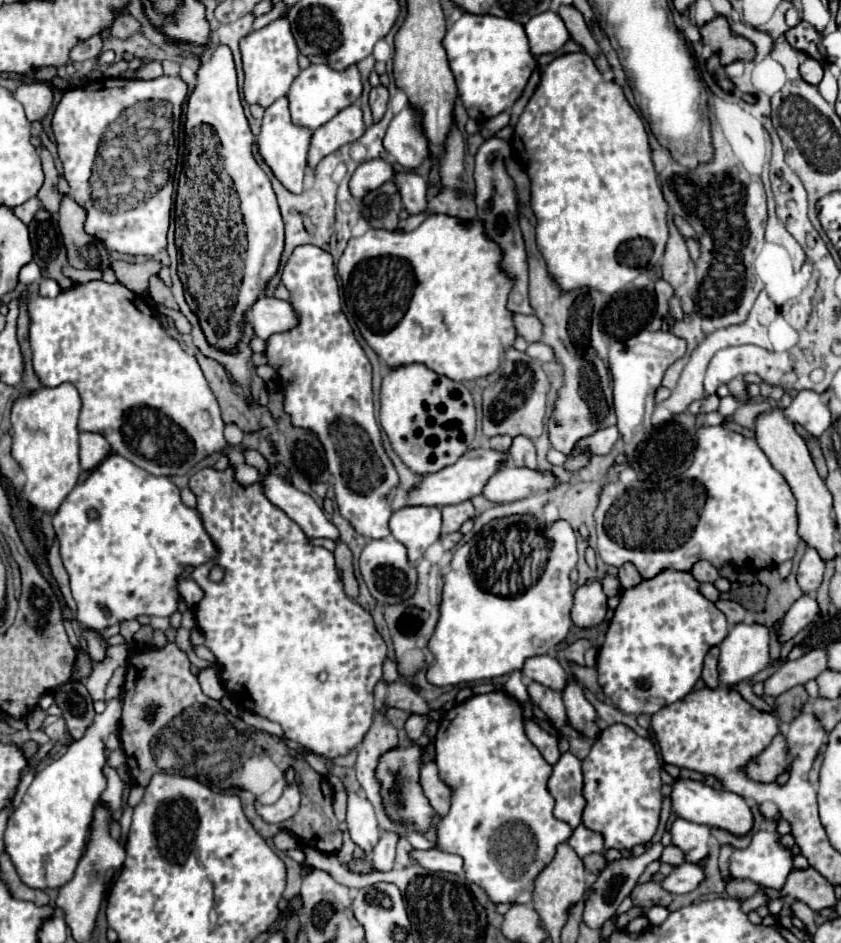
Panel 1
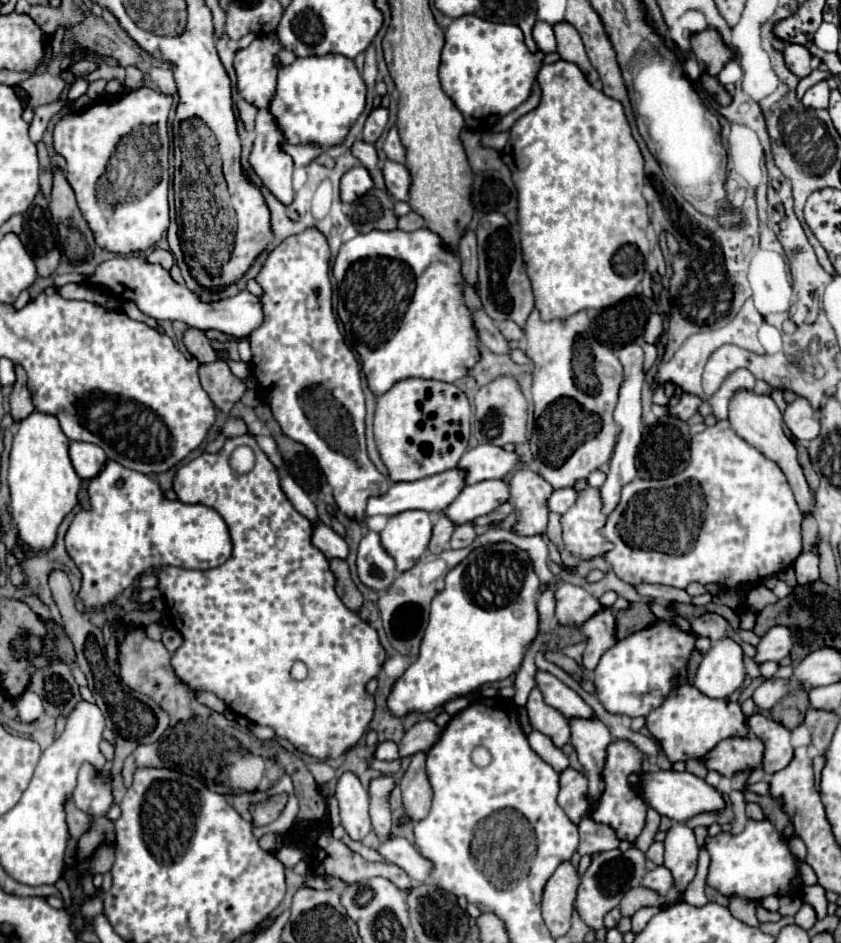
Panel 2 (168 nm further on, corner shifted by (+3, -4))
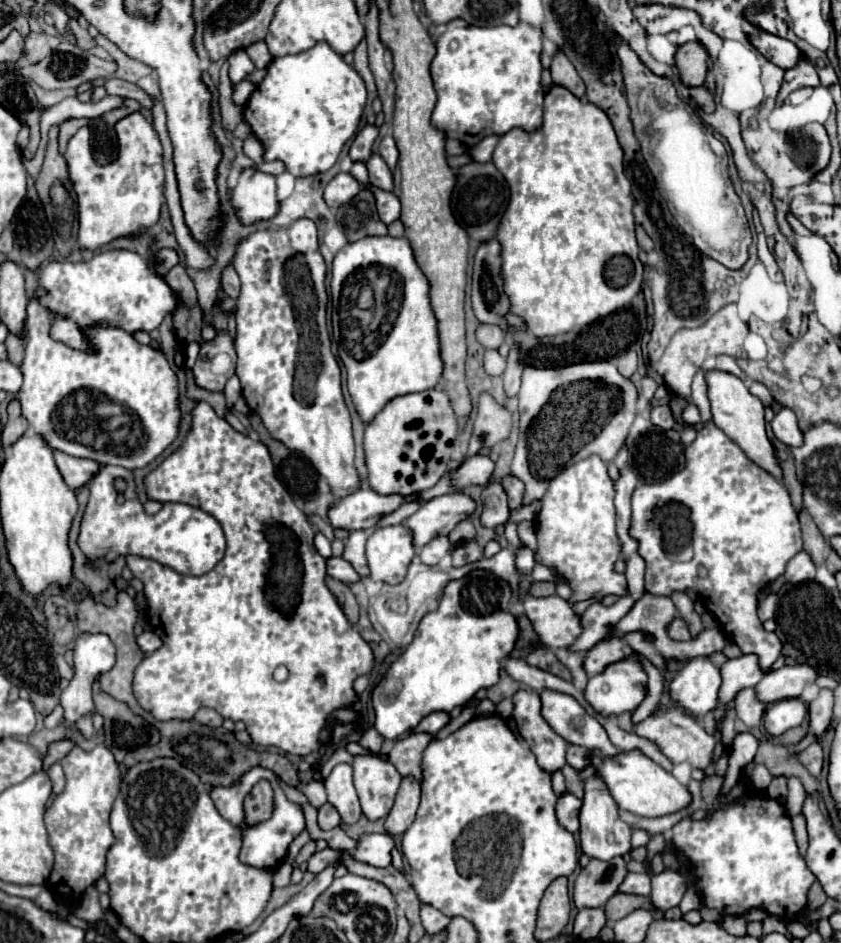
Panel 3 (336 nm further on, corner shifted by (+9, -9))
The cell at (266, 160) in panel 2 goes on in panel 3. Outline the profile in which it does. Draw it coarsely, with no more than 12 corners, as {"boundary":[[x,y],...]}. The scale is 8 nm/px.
{"boundary":[[245,169],[231,195],[243,225],[279,211],[273,175]]}

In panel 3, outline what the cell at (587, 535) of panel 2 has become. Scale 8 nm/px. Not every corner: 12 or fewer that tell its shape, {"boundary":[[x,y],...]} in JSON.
{"boundary":[[565,467],[535,517],[535,561],[569,603],[623,597],[613,479]]}

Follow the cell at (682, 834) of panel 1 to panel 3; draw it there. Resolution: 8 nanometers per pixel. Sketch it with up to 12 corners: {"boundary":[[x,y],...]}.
{"boundary":[[677,871],[651,877],[651,901],[661,911],[677,907],[685,879]]}

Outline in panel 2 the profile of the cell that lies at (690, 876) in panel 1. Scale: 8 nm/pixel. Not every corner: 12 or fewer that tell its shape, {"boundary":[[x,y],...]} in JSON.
{"boundary":[[665,866],[645,874],[643,886],[667,896],[675,878]]}

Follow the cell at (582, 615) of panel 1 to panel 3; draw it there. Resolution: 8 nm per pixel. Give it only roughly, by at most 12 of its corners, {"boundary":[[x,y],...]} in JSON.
{"boundary":[[615,637],[599,641],[585,659],[589,677],[635,655],[645,669],[647,657]]}

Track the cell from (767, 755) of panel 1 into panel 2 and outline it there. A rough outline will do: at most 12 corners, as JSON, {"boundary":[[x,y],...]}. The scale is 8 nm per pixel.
{"boundary":[[757,736],[719,742],[705,758],[707,770],[725,778],[763,766]]}

